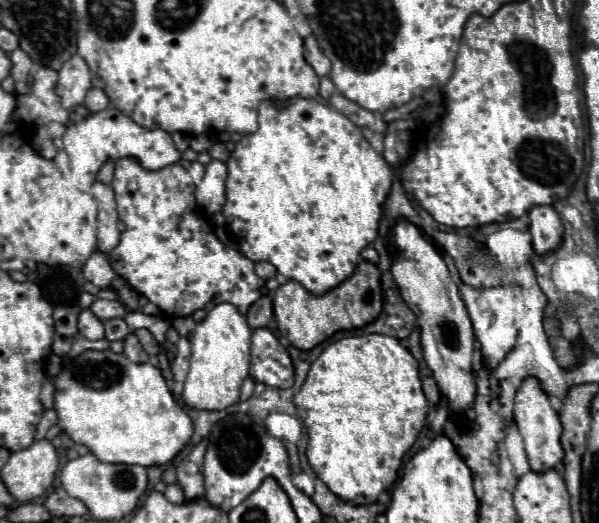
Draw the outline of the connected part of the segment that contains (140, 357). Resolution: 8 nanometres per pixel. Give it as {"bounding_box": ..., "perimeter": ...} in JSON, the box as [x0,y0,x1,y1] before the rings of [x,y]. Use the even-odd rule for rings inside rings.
{"bounding_box":[125,334,149,364],"perimeter":[[[129,334],[125,338],[125,356],[129,356],[129,360],[133,360],[135,364],[145,364],[149,362],[149,356],[145,354],[145,350],[141,348],[139,340],[135,334]]]}

